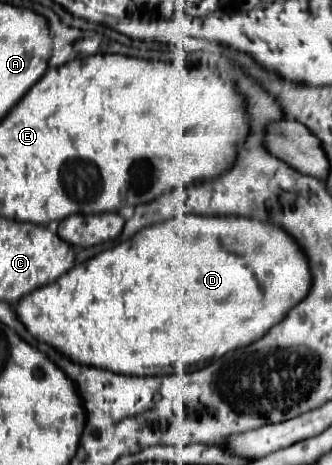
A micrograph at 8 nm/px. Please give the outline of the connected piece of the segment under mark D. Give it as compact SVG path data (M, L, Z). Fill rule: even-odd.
M178 215L164 223L156 223L144 227L128 241L118 243L112 249L98 253L96 257L74 265L66 275L56 279L54 283L32 291L22 297L18 303L18 317L26 325L26 329L38 339L54 345L58 351L68 355L76 363L94 365L100 369L108 369L122 375L168 375L168 373L190 373L194 369L202 369L212 359L222 357L228 351L248 347L256 339L260 339L274 323L286 317L290 307L296 307L310 287L310 267L306 267L306 255L302 255L302 247L290 239L282 231L282 227L274 227L272 223L258 223L258 219L242 219L236 215L214 217L214 215Z

